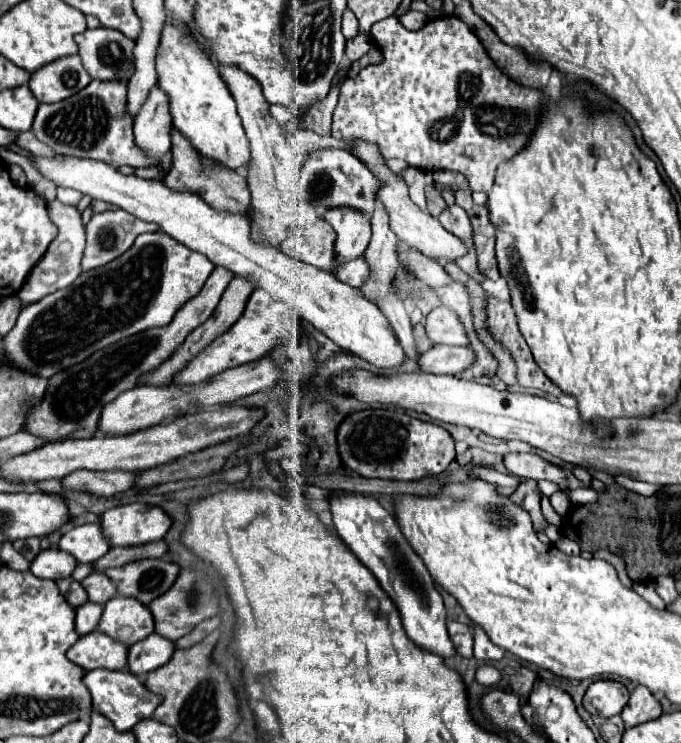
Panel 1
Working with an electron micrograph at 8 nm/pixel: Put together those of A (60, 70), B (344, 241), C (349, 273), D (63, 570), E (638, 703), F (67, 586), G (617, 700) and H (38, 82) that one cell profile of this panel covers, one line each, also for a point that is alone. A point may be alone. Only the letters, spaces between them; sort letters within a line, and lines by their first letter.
A H
B
C
D
E
F
G

